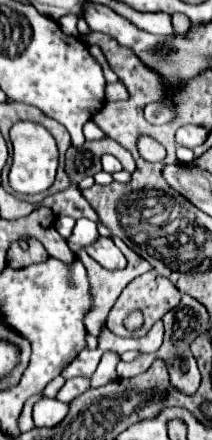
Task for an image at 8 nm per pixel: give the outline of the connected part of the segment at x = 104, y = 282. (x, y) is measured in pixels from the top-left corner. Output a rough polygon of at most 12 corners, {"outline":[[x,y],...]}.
{"outline":[[130,248],[124,270],[106,270],[87,254],[85,266],[96,298],[84,318],[88,332],[100,336],[106,316],[128,282],[152,270]]}

